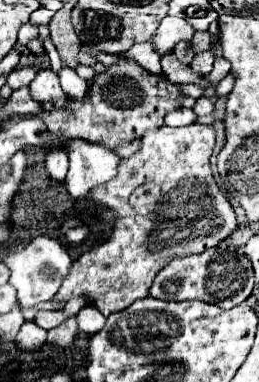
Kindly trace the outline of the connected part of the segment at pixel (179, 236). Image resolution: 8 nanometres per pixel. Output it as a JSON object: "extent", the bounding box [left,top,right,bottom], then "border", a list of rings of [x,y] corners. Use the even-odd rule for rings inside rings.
{"extent":[53,125,237,317],"border":[[[187,125],[187,127],[161,127],[145,133],[141,141],[141,151],[125,161],[121,161],[119,175],[105,185],[99,185],[91,191],[91,201],[103,203],[113,209],[117,215],[117,225],[107,243],[101,243],[87,253],[83,253],[71,267],[69,277],[63,281],[57,299],[53,301],[69,301],[71,297],[85,297],[97,307],[105,317],[111,313],[127,309],[133,301],[149,295],[149,287],[157,273],[177,257],[187,257],[193,253],[203,253],[211,247],[217,247],[223,239],[227,239],[237,227],[237,215],[231,207],[229,199],[219,189],[213,179],[213,171],[209,165],[213,147],[215,147],[215,129],[211,125]]]}

